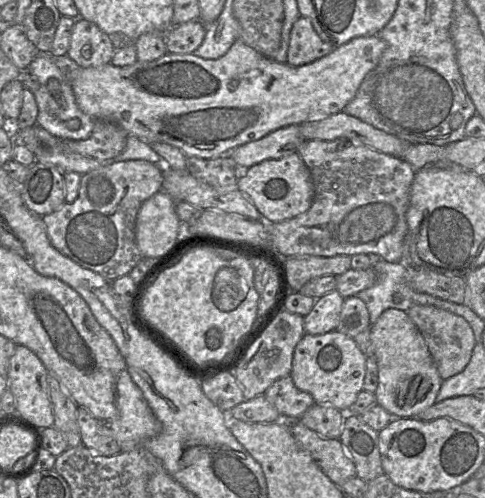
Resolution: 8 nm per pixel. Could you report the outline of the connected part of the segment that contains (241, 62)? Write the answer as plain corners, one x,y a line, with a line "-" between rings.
379,35
359,36
341,46
334,47
332,51
324,57
302,66
291,66
287,63
277,62
254,50
241,39
237,39
229,50
218,59
203,59
194,54
167,53
163,57
150,62
140,62
137,60
133,65
126,67
116,67
109,63
96,68
81,68
67,57
56,59
63,61
65,76
73,89
79,108
94,120
104,120
115,123
123,128
127,134
134,135
147,144
160,142
172,145
180,149
186,157
215,159
221,157
222,154
226,152
232,152
241,145
257,141
279,128
288,125
300,125
304,122
323,120
333,114
343,111
344,107
354,98
365,76
378,64
384,48
384,41

